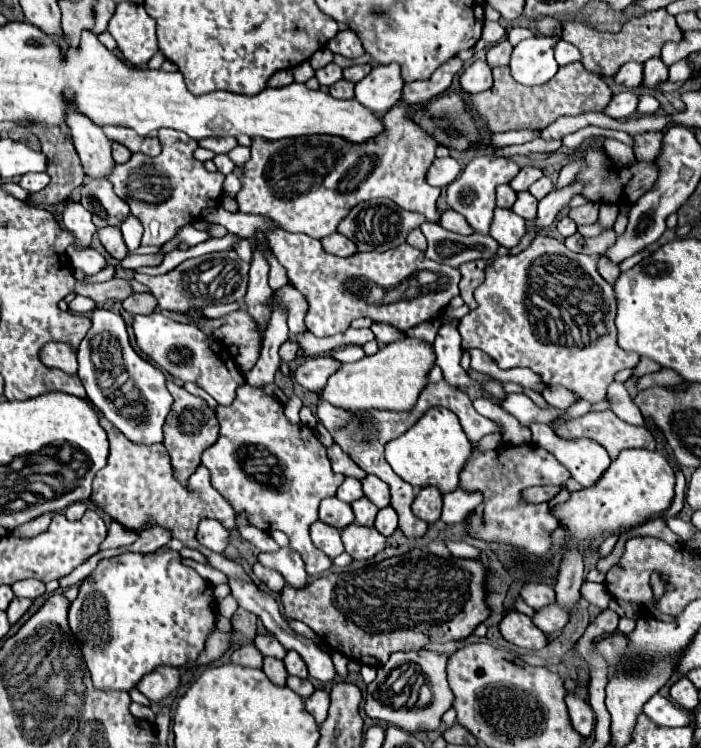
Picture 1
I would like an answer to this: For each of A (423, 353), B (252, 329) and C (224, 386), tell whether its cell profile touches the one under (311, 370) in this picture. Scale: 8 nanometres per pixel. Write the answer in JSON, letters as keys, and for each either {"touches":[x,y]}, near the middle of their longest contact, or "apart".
{"A":{"touches":[331,374]},"B":"apart","C":"apart"}

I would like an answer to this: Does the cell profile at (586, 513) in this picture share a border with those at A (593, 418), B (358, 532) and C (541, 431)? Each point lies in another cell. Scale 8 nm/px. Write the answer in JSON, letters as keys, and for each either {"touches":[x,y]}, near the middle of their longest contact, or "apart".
{"A":{"touches":[633,448]},"B":"apart","C":{"touches":[600,478]}}

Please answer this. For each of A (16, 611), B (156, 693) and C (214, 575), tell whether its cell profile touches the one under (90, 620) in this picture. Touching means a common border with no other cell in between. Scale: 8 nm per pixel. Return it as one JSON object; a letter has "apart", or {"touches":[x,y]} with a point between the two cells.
{"A":"apart","B":{"touches":[156,668]},"C":{"touches":[196,572]}}

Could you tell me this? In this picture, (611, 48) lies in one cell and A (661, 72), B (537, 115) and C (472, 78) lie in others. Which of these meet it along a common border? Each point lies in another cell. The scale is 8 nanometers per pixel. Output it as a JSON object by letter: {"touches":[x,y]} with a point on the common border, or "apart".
{"A":{"touches":[651,57]},"B":{"touches":[592,70]},"C":"apart"}

